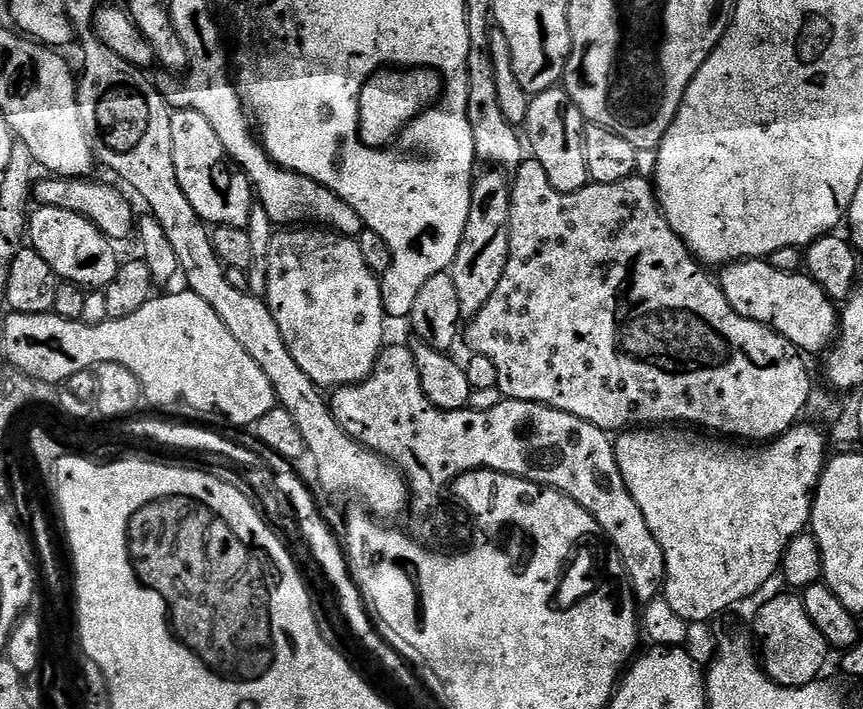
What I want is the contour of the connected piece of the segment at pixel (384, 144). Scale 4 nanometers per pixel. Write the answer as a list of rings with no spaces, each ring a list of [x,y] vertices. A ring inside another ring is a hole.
[[[434,68],[380,69],[364,84],[359,98],[359,136],[364,145],[377,150],[391,147],[396,136],[411,125],[443,95],[443,76]]]

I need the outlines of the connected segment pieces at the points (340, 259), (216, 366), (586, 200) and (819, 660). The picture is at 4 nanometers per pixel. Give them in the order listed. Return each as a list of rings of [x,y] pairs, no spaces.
[[[320,226],[277,231],[269,246],[266,299],[290,354],[294,354],[294,362],[298,362],[321,389],[335,390],[346,384],[358,384],[371,374],[386,344],[386,301],[380,293],[377,273],[372,272],[370,266],[366,266],[366,258],[362,258],[359,239]]]
[[[181,290],[173,296],[160,296],[148,300],[142,310],[138,310],[130,318],[106,319],[100,324],[86,324],[83,320],[67,320],[55,314],[22,314],[9,311],[2,324],[6,334],[7,363],[19,373],[41,385],[59,386],[64,381],[74,378],[80,371],[95,370],[98,365],[114,362],[118,366],[126,366],[134,378],[138,378],[140,390],[145,401],[148,400],[156,408],[172,408],[180,399],[192,412],[217,412],[220,416],[228,416],[232,424],[248,424],[254,426],[262,414],[277,407],[274,386],[270,386],[270,378],[262,374],[262,366],[234,342],[234,334],[226,330],[222,318],[214,314],[214,310],[198,294]]]
[[[525,158],[517,168],[514,169],[514,175],[510,180],[512,186],[512,205],[510,206],[510,218],[508,219],[508,229],[510,230],[510,254],[506,262],[506,270],[502,274],[502,282],[498,282],[498,290],[494,290],[494,294],[490,298],[490,302],[486,302],[486,306],[480,313],[471,317],[469,326],[466,328],[466,340],[468,336],[468,344],[472,347],[471,351],[478,356],[490,358],[490,362],[494,362],[494,370],[498,370],[498,382],[496,388],[501,397],[509,400],[521,400],[522,402],[538,402],[545,404],[551,408],[562,410],[566,414],[570,414],[574,418],[582,418],[586,422],[590,422],[594,426],[598,426],[603,432],[609,434],[619,433],[621,430],[631,429],[633,426],[696,426],[692,424],[701,424],[704,428],[713,428],[713,433],[719,434],[724,438],[735,438],[740,442],[771,442],[778,436],[783,436],[789,428],[793,427],[801,419],[804,407],[806,406],[807,396],[814,387],[814,381],[808,377],[808,368],[804,365],[805,357],[802,355],[799,348],[795,348],[793,344],[788,343],[785,336],[779,336],[774,328],[767,328],[764,324],[754,322],[745,316],[739,314],[730,306],[730,302],[724,297],[723,290],[720,289],[719,283],[715,279],[712,280],[707,276],[705,269],[702,267],[699,260],[692,255],[690,249],[684,245],[684,240],[678,234],[674,234],[674,230],[670,226],[670,222],[666,222],[664,211],[660,209],[660,202],[656,199],[656,189],[651,179],[644,179],[640,176],[631,176],[622,182],[610,182],[609,184],[594,184],[589,182],[582,190],[577,192],[559,192],[554,190],[554,186],[550,186],[550,178],[546,178],[546,170],[542,170],[542,166],[535,158]]]
[[[796,594],[776,596],[768,600],[756,612],[756,636],[762,667],[770,679],[787,688],[801,688],[813,683],[824,668],[830,649],[822,630],[810,622],[803,599]]]

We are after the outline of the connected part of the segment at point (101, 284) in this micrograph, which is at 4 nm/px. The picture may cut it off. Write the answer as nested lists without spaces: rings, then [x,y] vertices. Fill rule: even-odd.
[[[37,207],[31,213],[27,239],[46,262],[56,272],[61,281],[78,284],[85,290],[103,290],[110,282],[114,282],[114,274],[118,274],[122,263],[116,257],[117,245],[103,236],[86,218],[61,208]]]

